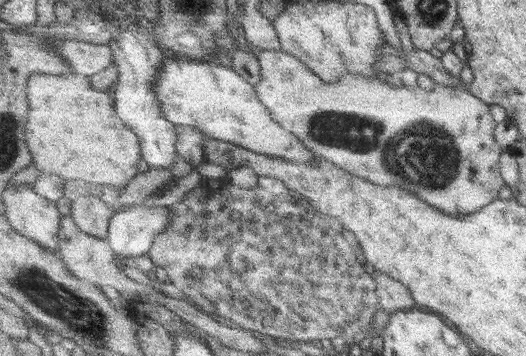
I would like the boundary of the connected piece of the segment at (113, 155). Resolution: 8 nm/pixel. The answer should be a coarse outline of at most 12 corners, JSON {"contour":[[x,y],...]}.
{"contour":[[36,73],[38,169],[122,188],[141,139],[89,76]]}

